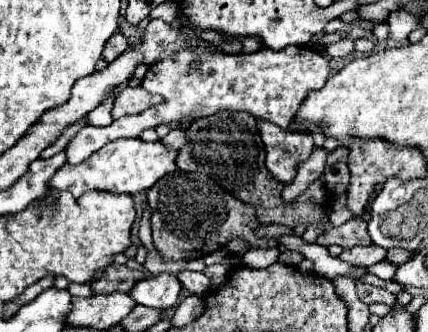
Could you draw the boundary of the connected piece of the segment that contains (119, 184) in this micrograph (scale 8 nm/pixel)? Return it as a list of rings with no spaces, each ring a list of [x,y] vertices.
[[[118,139],[112,141],[108,145],[104,145],[102,149],[98,149],[94,155],[90,155],[86,159],[86,163],[72,167],[72,165],[64,165],[60,167],[50,183],[48,183],[48,191],[36,199],[38,201],[38,209],[44,209],[48,203],[54,203],[52,191],[70,191],[74,197],[80,197],[88,191],[110,191],[110,193],[142,193],[146,189],[150,189],[158,179],[162,179],[168,173],[174,173],[176,169],[176,151],[166,151],[164,145],[160,141],[156,143],[146,143],[142,139]]]

